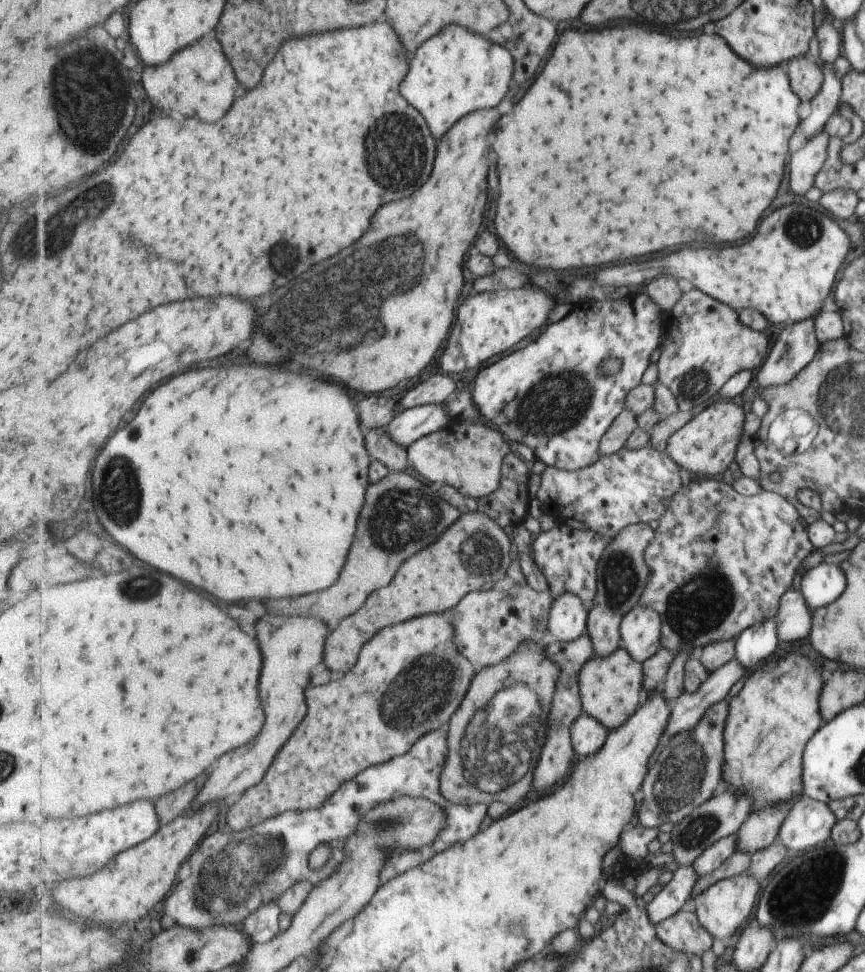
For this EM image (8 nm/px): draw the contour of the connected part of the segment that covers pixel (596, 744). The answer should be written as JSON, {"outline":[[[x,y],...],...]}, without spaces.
{"outline":[[[584,712],[573,723],[573,742],[578,756],[584,758],[599,752],[609,733],[609,729],[600,720]]]}

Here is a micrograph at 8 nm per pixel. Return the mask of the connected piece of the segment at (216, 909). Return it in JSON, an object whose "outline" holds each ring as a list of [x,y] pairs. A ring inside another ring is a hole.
{"outline":[[[447,727],[427,733],[407,754],[361,772],[353,782],[345,782],[345,786],[341,786],[341,790],[320,809],[287,811],[244,831],[231,828],[228,822],[221,824],[188,861],[185,874],[181,874],[181,884],[167,900],[165,912],[177,920],[175,924],[190,929],[203,930],[223,925],[237,925],[243,929],[246,919],[261,905],[278,902],[281,895],[299,881],[308,880],[317,886],[333,876],[345,862],[347,840],[359,828],[360,820],[377,805],[396,801],[399,797],[425,797],[436,802],[446,812],[446,826],[437,840],[421,851],[388,847],[388,860],[381,873],[383,883],[393,880],[399,873],[423,865],[451,845],[472,839],[480,832],[479,824],[483,824],[489,805],[458,805],[446,799],[440,791],[440,778],[449,756],[448,738]],[[319,844],[329,844],[332,853],[319,870],[312,870],[309,868],[309,856]]]}

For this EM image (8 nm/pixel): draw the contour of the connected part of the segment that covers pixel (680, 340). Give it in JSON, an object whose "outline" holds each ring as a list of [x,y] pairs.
{"outline":[[[697,288],[684,293],[672,316],[672,325],[661,337],[658,382],[671,389],[681,411],[701,406],[735,372],[751,371],[767,354],[767,340],[762,332],[741,324],[736,310]]]}

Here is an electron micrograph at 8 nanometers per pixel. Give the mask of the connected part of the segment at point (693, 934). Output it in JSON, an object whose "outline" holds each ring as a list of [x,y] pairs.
{"outline":[[[691,905],[657,925],[659,938],[677,950],[701,956],[711,948],[712,936],[701,926],[696,909]]]}

